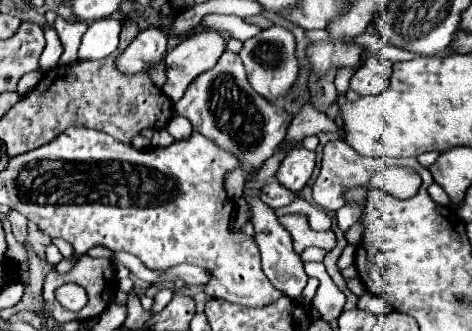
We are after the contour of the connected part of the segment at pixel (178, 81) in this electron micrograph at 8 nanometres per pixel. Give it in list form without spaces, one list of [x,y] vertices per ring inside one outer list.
[[[214,30],[200,32],[200,34],[194,34],[190,38],[182,40],[166,56],[170,84],[166,84],[166,88],[162,88],[162,92],[166,92],[166,96],[170,96],[172,102],[182,98],[182,92],[186,92],[188,84],[198,74],[216,66],[216,62],[224,54],[224,50],[226,50],[226,42]]]

